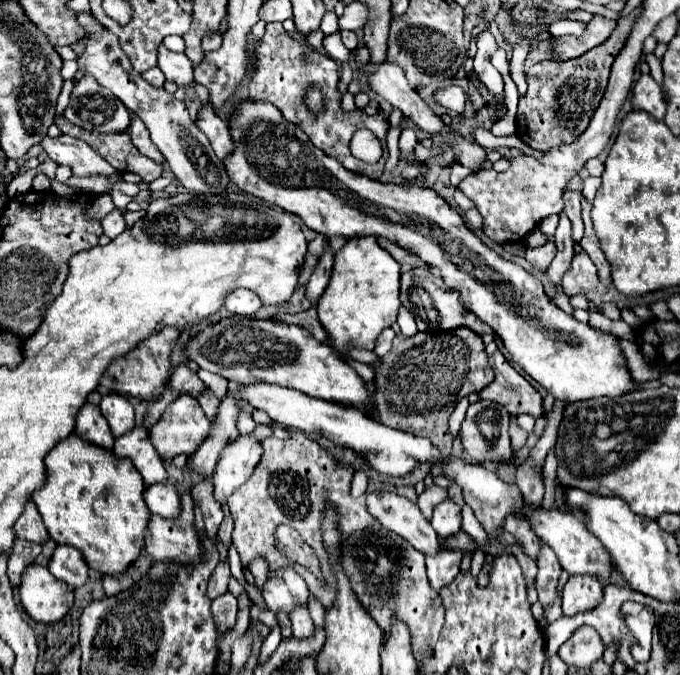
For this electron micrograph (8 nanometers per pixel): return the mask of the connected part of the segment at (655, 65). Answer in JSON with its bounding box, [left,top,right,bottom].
[646,54,662,84]

